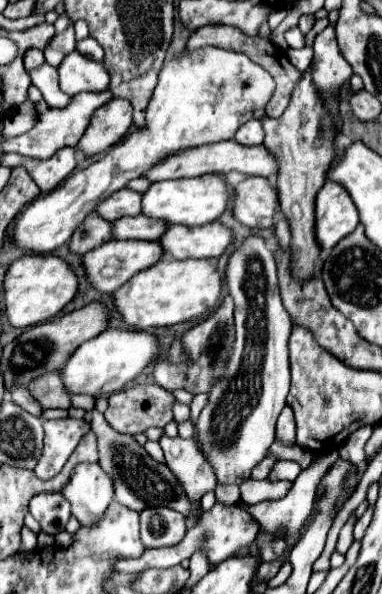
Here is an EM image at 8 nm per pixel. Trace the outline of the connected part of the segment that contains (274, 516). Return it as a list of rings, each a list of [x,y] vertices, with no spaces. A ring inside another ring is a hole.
[[[336,450],[326,452],[326,454],[316,454],[316,458],[312,460],[312,464],[300,472],[298,480],[294,482],[294,488],[286,494],[286,498],[282,498],[282,500],[266,500],[266,502],[250,506],[250,512],[260,522],[262,530],[266,530],[266,532],[278,532],[278,530],[282,530],[284,532],[284,542],[288,544],[288,550],[294,546],[298,532],[304,528],[304,524],[306,524],[306,520],[308,520],[308,516],[312,512],[316,488],[318,488],[322,476],[328,472],[328,468],[334,464],[336,458],[338,458]]]

